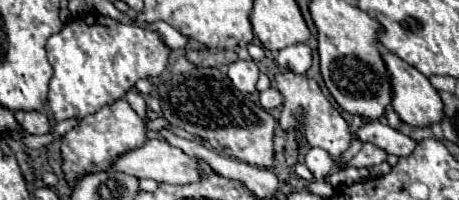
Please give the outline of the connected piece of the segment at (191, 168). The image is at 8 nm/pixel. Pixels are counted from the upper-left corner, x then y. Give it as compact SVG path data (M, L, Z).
M147 140L145 146L119 156L119 160L113 164L111 170L125 172L125 174L131 174L137 178L153 178L153 180L165 182L165 184L191 184L191 182L199 182L203 176L195 158L187 156L183 150L171 146L167 140Z

